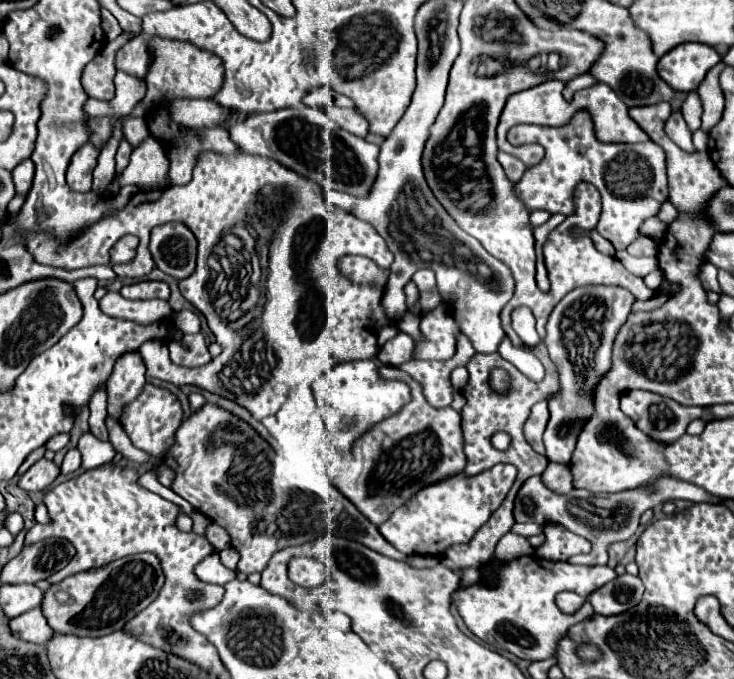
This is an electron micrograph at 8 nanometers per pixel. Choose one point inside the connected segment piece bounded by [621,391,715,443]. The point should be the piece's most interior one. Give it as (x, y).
(664, 419)

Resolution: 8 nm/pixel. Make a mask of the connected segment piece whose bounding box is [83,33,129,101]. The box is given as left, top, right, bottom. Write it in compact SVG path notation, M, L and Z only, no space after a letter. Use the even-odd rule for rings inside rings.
M121 33L117 39L107 41L105 49L101 49L99 55L95 55L95 59L83 69L83 89L89 97L99 101L111 101L115 97L115 51L127 43L129 37L125 35L127 33Z

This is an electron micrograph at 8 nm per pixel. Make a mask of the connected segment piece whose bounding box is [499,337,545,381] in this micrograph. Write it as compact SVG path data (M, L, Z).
M509 337L503 339L503 343L499 345L499 355L503 359L507 359L509 363L513 363L523 375L527 375L529 379L533 381L541 381L545 371L543 371L543 365L541 361L529 351L529 349L521 349L521 347L513 347Z

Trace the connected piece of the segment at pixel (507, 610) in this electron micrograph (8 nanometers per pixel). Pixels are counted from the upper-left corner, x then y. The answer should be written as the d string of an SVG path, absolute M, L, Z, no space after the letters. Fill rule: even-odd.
M521 557L499 569L499 587L489 589L481 581L467 587L465 591L453 593L453 601L465 625L481 641L497 649L505 649L519 659L543 661L555 653L559 639L567 635L571 625L593 615L589 601L585 601L583 607L573 615L561 613L555 605L555 595L559 591L573 589L577 595L587 599L595 589L603 587L615 577L617 573L607 565L585 567L571 563L553 563L539 557Z

